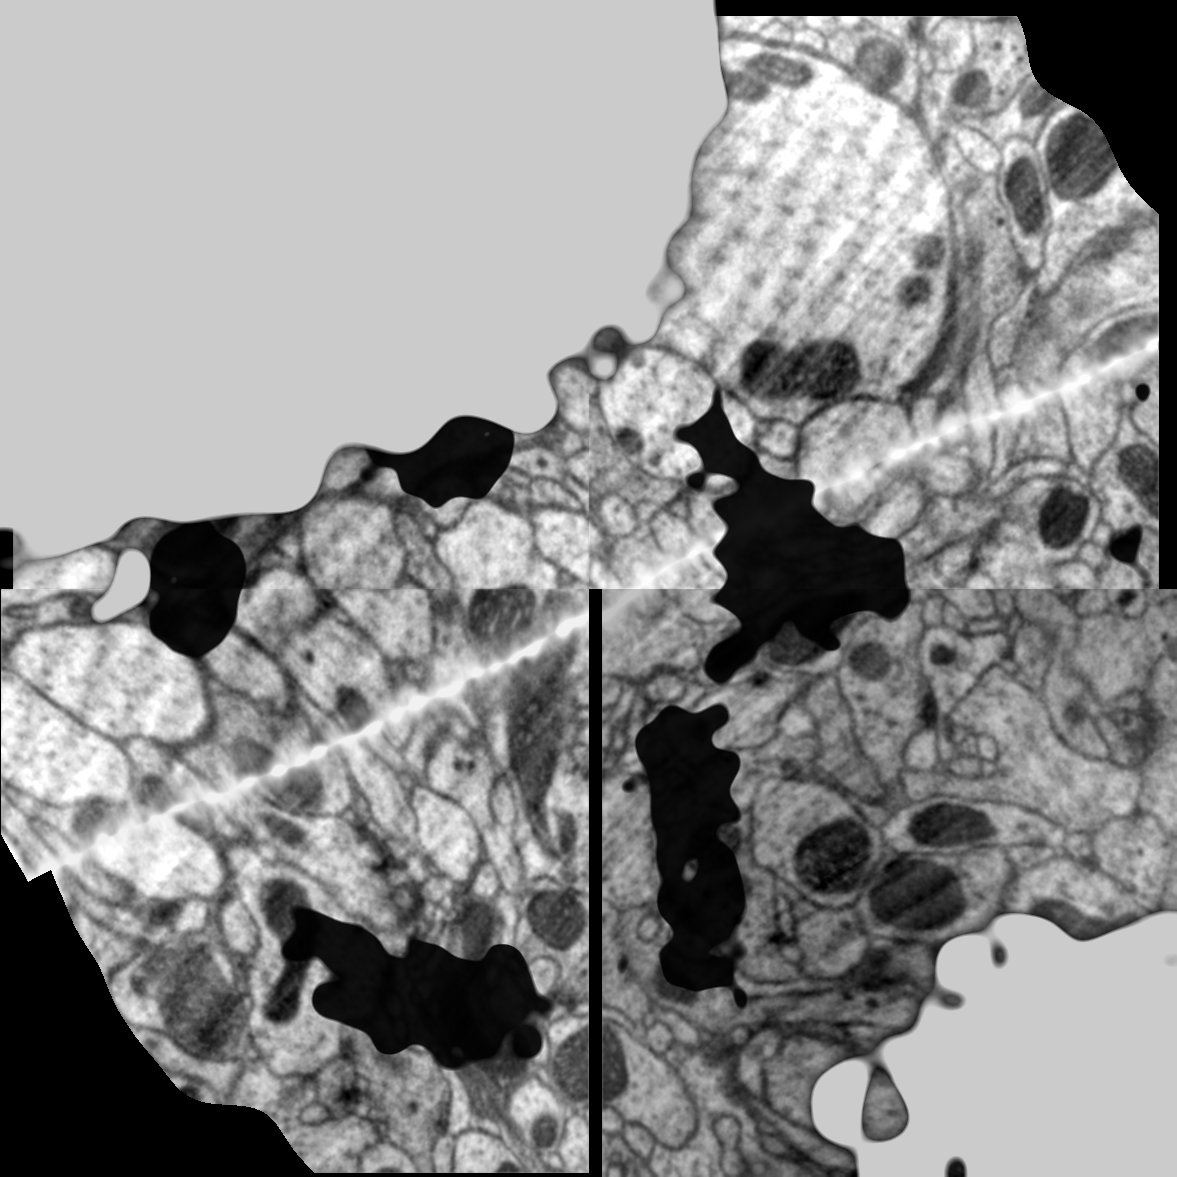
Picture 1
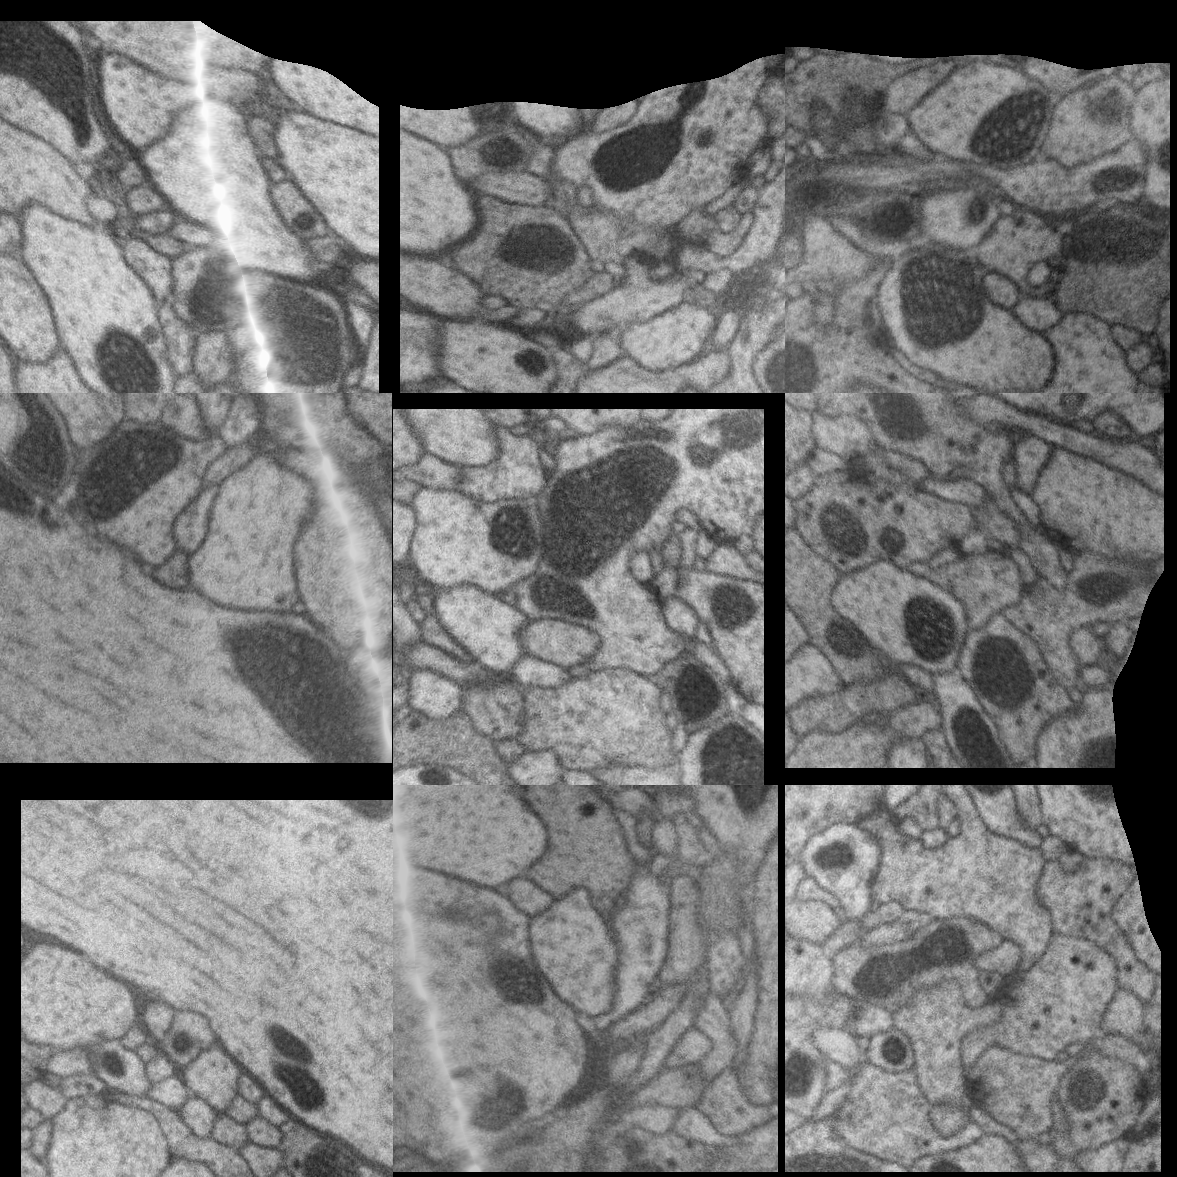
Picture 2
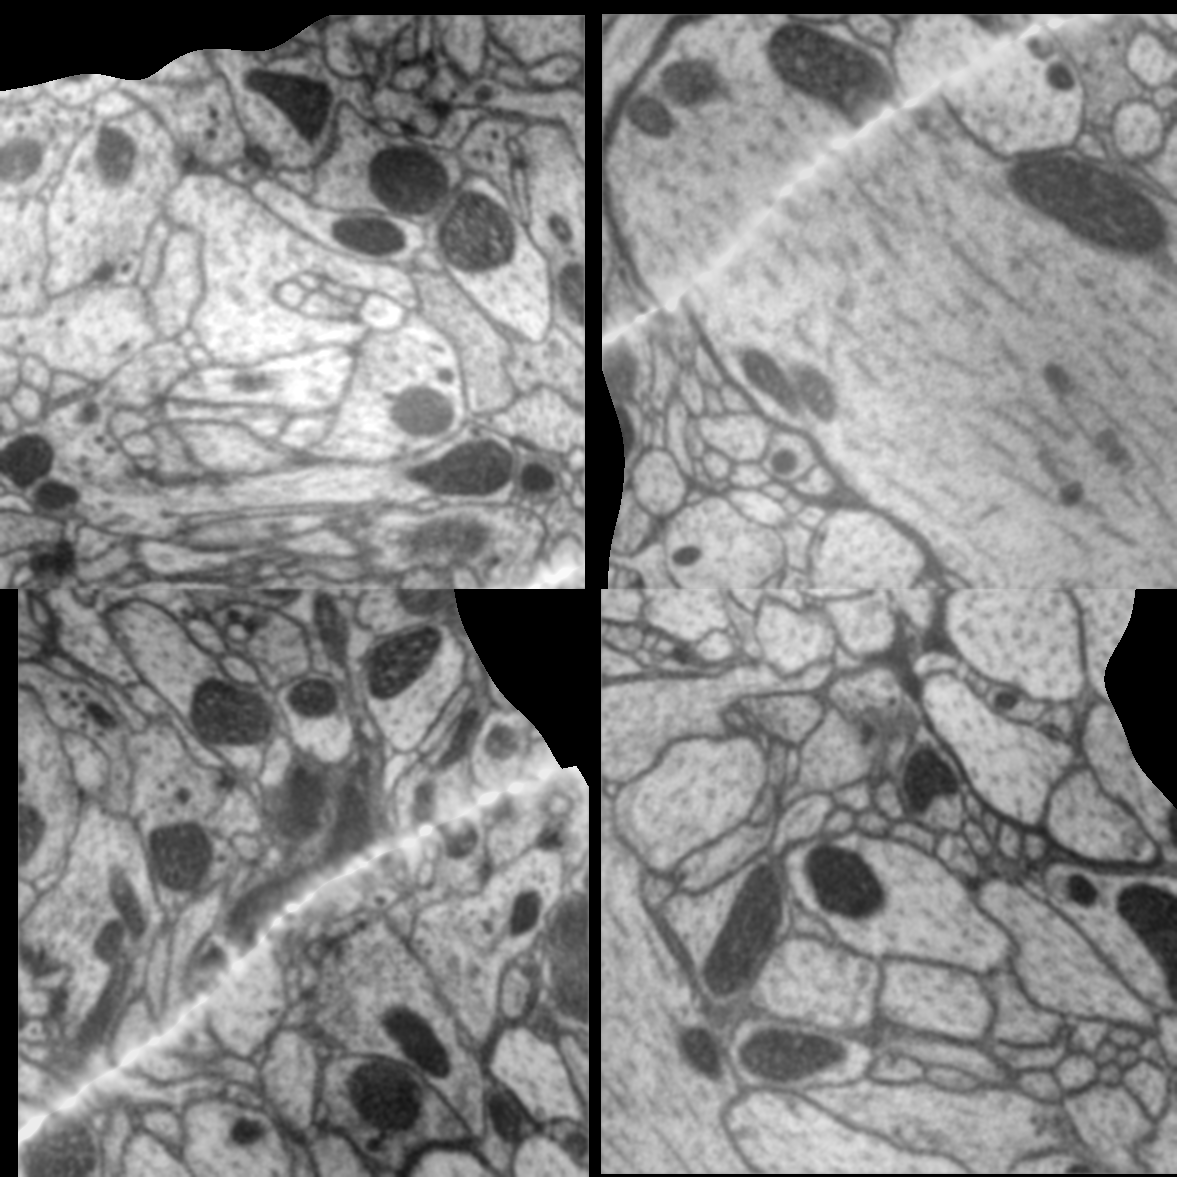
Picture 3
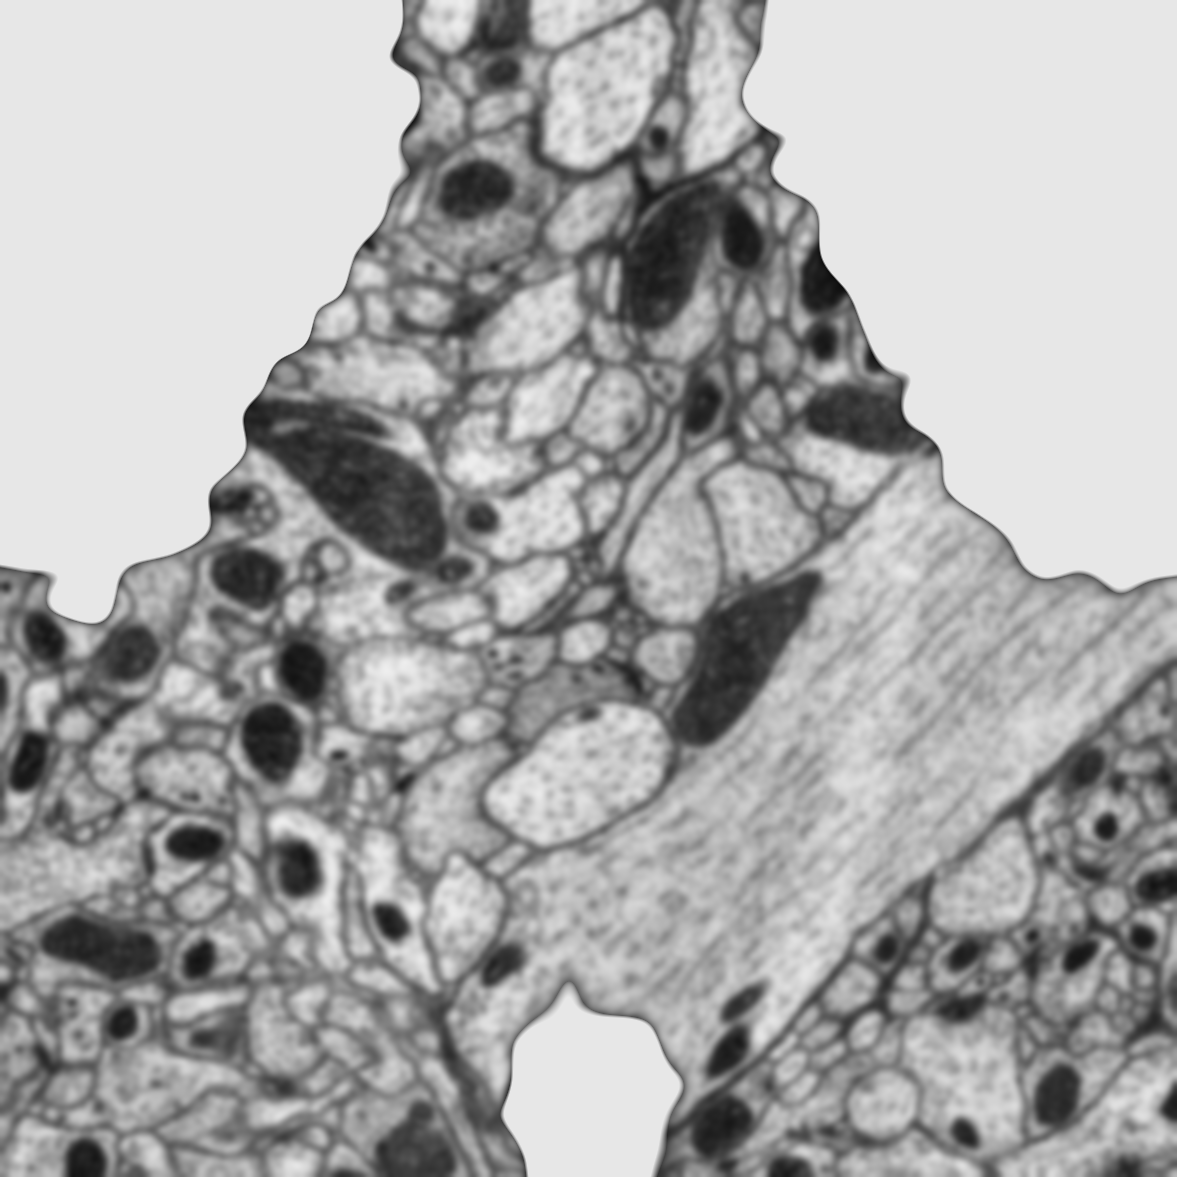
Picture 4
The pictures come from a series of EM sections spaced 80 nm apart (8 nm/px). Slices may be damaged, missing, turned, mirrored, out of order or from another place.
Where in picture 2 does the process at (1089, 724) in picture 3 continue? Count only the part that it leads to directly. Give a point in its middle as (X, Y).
(143, 31)

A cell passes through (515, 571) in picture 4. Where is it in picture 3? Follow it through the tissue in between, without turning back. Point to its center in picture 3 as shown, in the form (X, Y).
(607, 594)

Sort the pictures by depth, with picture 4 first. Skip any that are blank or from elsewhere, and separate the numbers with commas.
4, 2, 1, 3

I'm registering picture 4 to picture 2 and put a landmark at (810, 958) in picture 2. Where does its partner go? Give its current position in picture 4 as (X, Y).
(207, 934)

